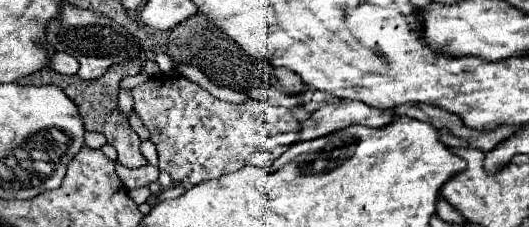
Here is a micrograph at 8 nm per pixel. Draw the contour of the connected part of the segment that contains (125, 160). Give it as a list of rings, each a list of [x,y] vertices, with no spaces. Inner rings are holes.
[[[133,59],[133,61],[127,61],[123,65],[113,65],[107,69],[107,73],[95,81],[83,81],[81,77],[77,75],[61,75],[53,69],[43,69],[43,71],[37,71],[33,75],[27,75],[27,77],[21,77],[19,83],[31,83],[31,85],[57,85],[59,89],[63,89],[63,93],[67,97],[71,97],[71,101],[77,105],[79,109],[79,115],[83,117],[83,123],[85,123],[85,131],[97,131],[97,133],[103,133],[107,137],[107,143],[111,143],[115,149],[117,149],[117,161],[123,165],[123,167],[129,167],[129,169],[135,169],[135,167],[143,167],[147,165],[143,153],[139,151],[139,137],[137,133],[129,127],[127,119],[121,117],[119,113],[119,103],[117,103],[117,93],[119,93],[119,81],[127,75],[137,75],[141,71],[141,63],[139,59]]]

